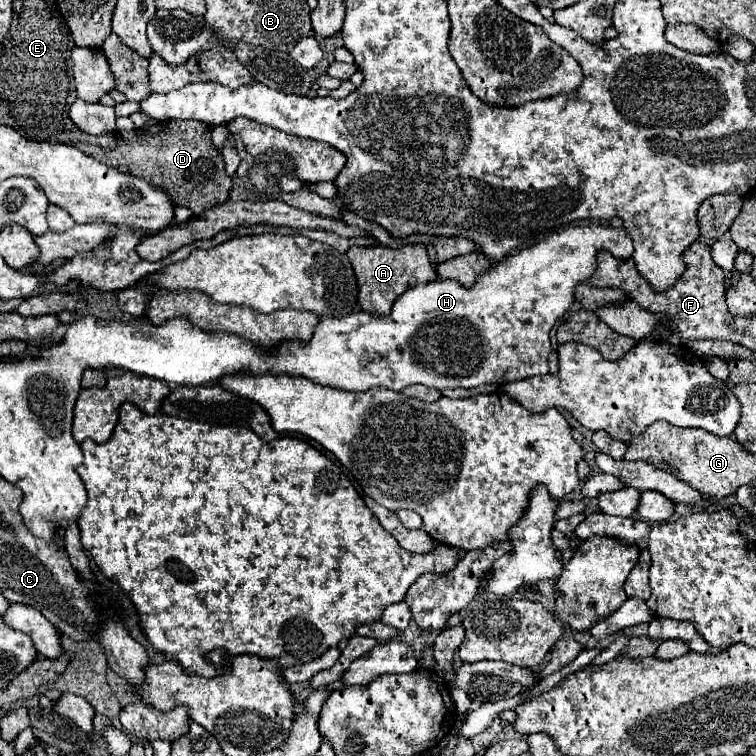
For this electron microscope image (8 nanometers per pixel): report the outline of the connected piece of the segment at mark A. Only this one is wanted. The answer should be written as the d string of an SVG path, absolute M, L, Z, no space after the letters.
M382 245L376 247L352 247L348 251L348 259L356 273L358 283L358 305L362 311L384 317L390 313L392 303L396 297L402 295L402 291L418 285L436 281L438 275L434 267L430 265L428 251L424 245L404 245L400 249L388 249Z

